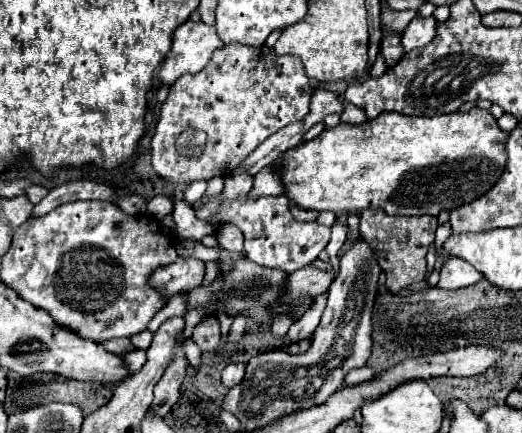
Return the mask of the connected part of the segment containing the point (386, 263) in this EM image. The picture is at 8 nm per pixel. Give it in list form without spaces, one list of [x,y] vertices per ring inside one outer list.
[[[363,210],[361,212],[361,236],[375,248],[377,262],[381,264],[385,276],[387,276],[387,290],[397,294],[405,290],[407,286],[421,282],[427,272],[427,260],[425,254],[429,246],[435,240],[435,228],[437,218],[433,216],[419,216],[419,218],[389,218],[387,214],[381,214],[381,210]]]

